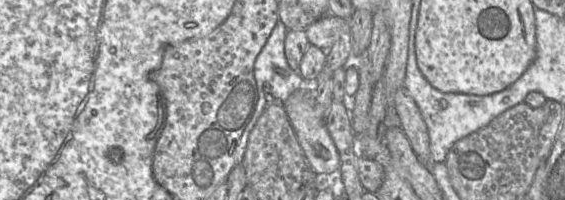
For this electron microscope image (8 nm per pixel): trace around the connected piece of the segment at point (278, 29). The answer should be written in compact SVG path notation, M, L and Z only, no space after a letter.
M278 20L254 63L254 77L257 89L258 92L260 92L260 88L262 89L265 95L264 101L267 101L267 105L273 101L285 102L295 90L309 83L304 81L299 70L292 70L286 61L284 42L287 31L286 26Z

